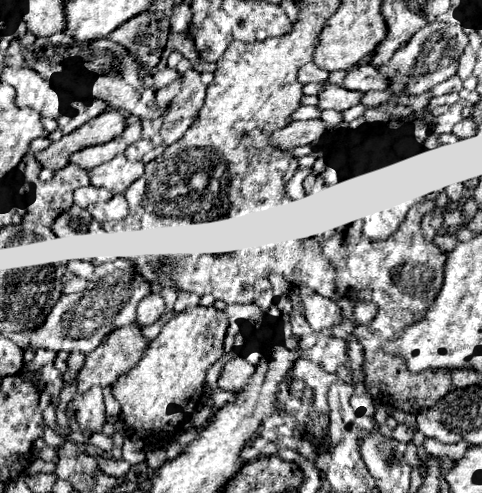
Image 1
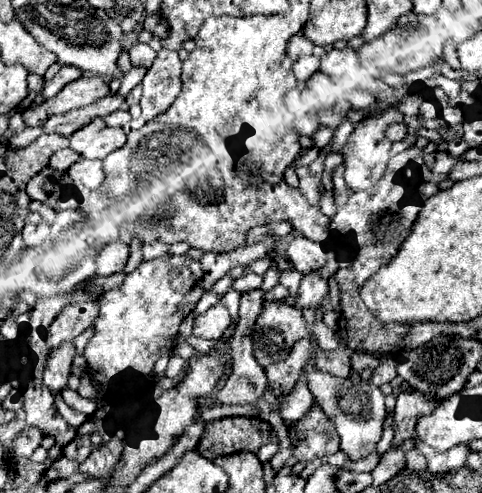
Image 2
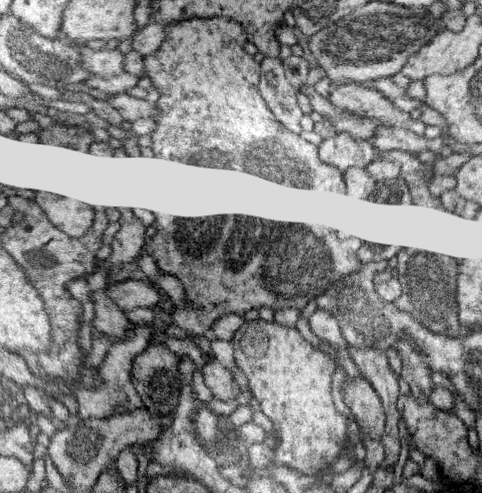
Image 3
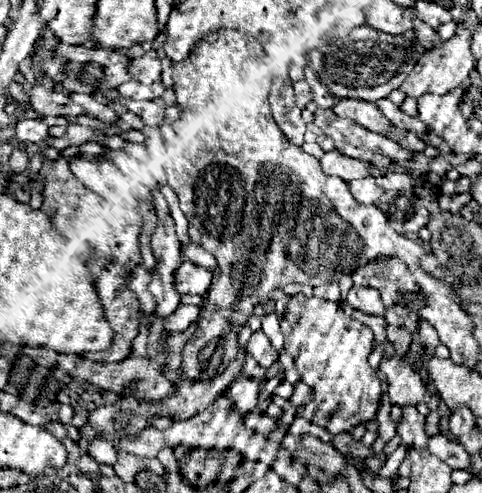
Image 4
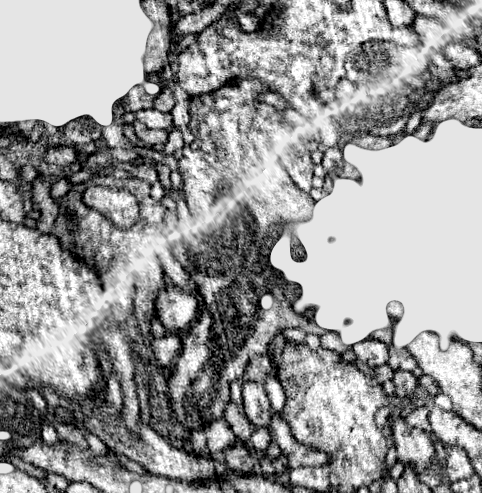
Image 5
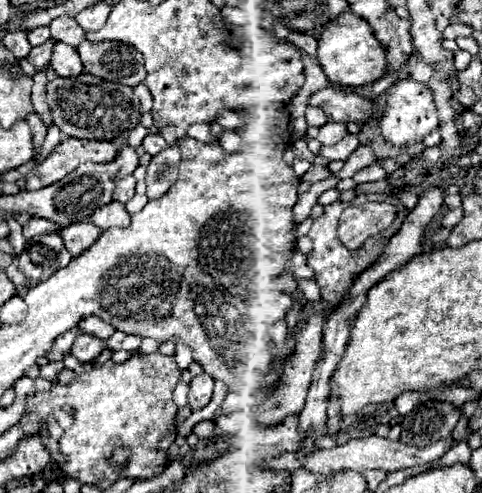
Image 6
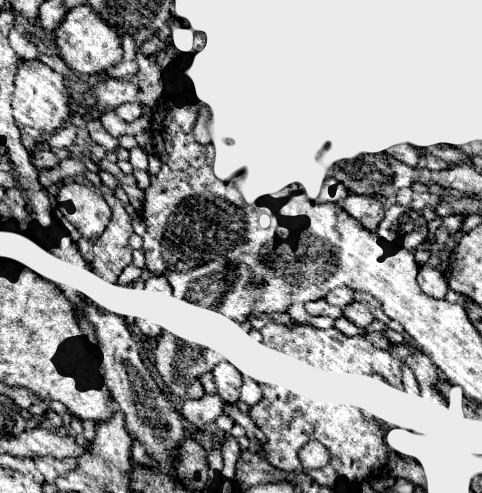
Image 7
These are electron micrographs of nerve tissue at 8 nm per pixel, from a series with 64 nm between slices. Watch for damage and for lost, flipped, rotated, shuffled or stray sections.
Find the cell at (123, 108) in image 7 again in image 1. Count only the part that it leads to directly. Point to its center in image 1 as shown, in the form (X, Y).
(365, 79)

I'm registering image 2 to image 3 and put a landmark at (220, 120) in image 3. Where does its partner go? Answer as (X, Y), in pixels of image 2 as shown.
(226, 121)

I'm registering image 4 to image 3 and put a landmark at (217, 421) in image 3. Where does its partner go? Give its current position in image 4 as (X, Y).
(256, 386)

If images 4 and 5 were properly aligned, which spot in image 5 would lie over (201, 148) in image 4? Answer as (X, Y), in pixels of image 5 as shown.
(224, 175)

